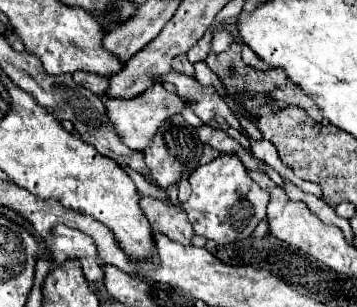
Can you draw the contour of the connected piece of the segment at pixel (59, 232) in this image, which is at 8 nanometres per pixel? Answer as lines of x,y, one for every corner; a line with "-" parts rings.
55,226
53,234
47,238
47,246
53,252
53,262
61,264
69,258
79,258
87,282
101,282
105,278
103,262
95,250
95,242
81,230
67,226

